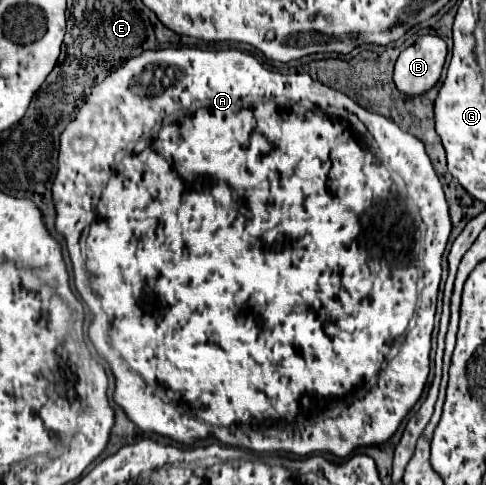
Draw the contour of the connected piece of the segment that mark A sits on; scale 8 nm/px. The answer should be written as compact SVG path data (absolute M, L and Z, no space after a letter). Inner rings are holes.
M166 48L166 50L146 50L136 58L130 58L116 72L112 72L106 80L96 84L92 92L84 98L84 102L76 108L74 120L64 128L60 136L60 152L58 152L58 172L52 184L52 200L56 208L56 230L64 236L74 271L75 286L88 310L92 314L92 322L88 328L88 338L98 350L98 356L108 362L110 372L116 380L114 402L124 410L130 422L134 422L142 432L158 434L168 440L174 440L184 446L194 446L200 440L216 438L218 442L234 448L248 448L254 452L288 452L296 456L312 456L312 454L332 454L336 458L346 458L354 450L362 446L376 446L388 442L398 430L404 416L418 402L426 378L428 378L428 354L430 354L430 336L434 330L436 303L442 274L442 254L446 250L452 229L448 202L444 198L442 182L438 180L428 154L424 152L424 144L410 136L404 128L400 128L394 120L370 112L357 102L348 98L338 90L324 86L322 82L312 80L308 74L278 74L266 70L254 56L240 50L200 50L200 48ZM420 268L424 268L424 290L418 294L418 278ZM400 338L400 352L390 358L390 350Z

